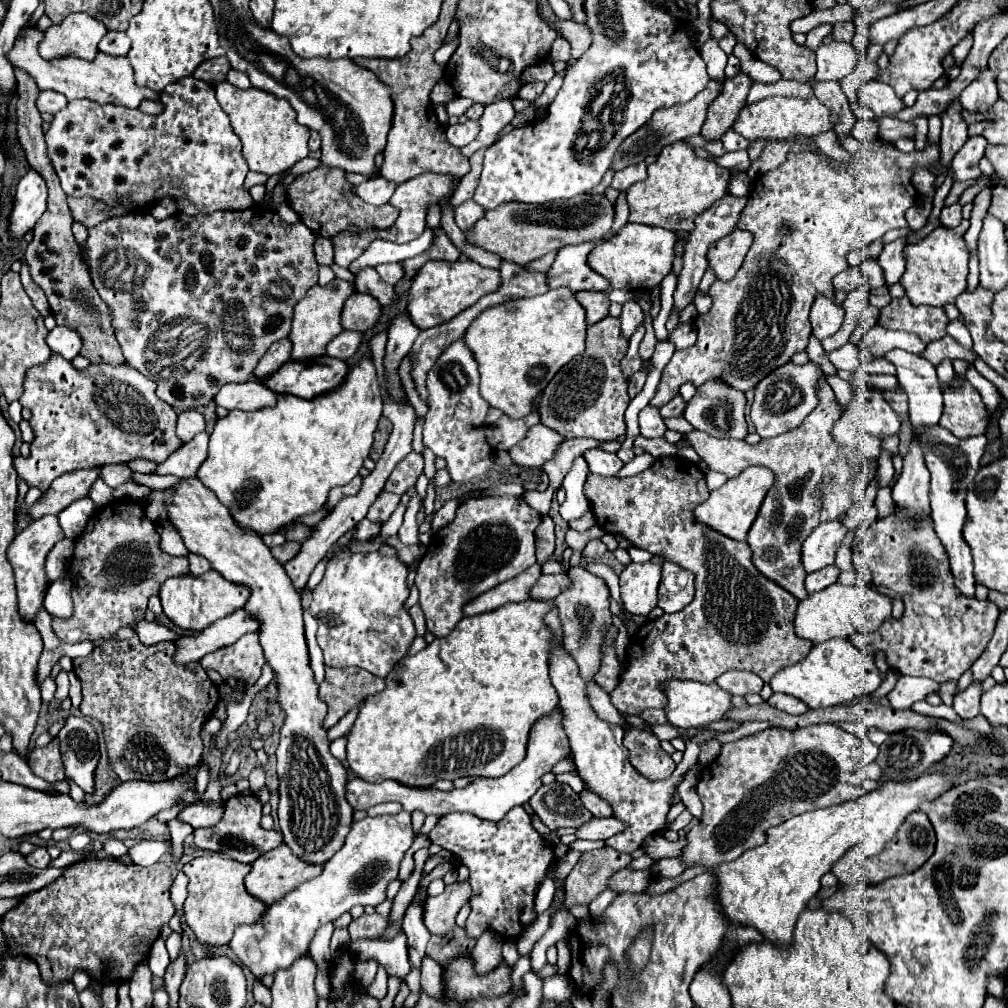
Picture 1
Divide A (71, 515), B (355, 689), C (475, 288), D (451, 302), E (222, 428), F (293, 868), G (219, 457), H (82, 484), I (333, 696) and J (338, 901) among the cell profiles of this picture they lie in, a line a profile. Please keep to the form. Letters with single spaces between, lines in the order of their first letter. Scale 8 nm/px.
A
B I
C D
E G
F
H
J

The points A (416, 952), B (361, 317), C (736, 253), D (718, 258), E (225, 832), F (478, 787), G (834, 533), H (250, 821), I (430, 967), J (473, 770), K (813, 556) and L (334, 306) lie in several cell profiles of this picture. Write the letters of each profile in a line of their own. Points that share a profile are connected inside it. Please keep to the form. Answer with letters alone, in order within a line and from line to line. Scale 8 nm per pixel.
A
B
C D
E H
F
G K
I
J
L

